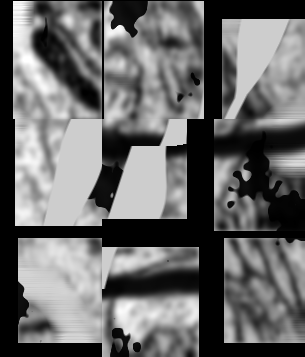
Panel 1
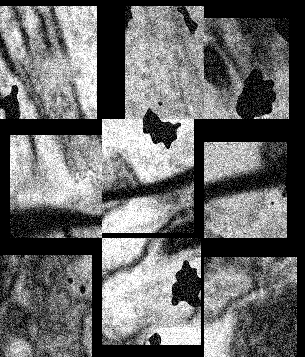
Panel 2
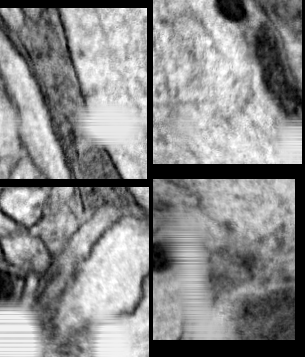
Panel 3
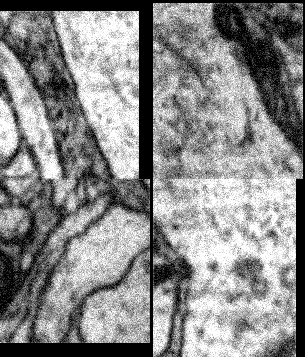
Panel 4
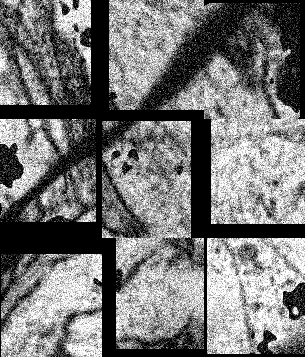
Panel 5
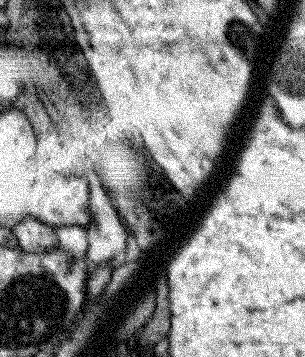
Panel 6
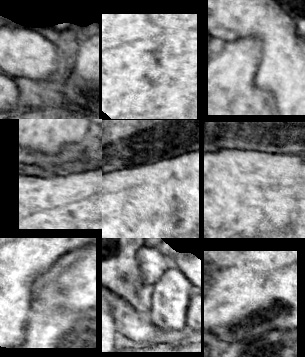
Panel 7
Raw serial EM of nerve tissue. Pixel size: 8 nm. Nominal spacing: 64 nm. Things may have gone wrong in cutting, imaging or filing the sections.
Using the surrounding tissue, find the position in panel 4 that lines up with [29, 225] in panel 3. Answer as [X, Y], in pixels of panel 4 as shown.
[25, 202]

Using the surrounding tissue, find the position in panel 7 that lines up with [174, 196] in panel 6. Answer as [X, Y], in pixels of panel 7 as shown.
[149, 155]

